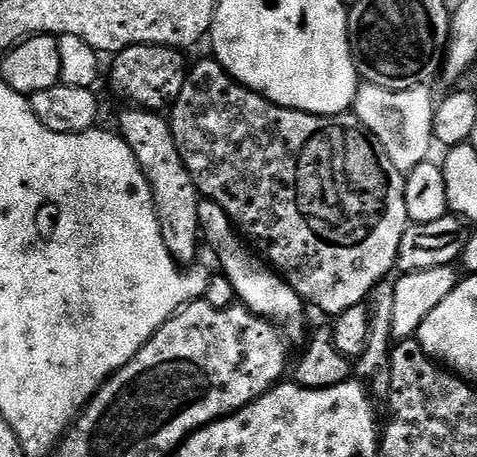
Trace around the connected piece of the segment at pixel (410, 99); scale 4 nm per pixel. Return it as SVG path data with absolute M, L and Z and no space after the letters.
M364 83L356 90L354 116L372 134L387 164L401 175L427 162L428 152L434 149L432 124L436 105L428 88L427 84L422 84L409 89L387 89Z

